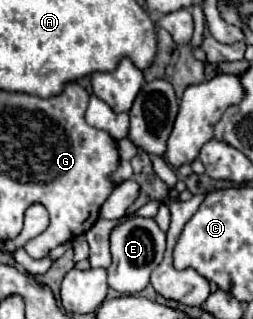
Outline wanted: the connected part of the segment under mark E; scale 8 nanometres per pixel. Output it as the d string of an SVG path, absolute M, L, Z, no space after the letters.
M133 218L117 226L111 234L113 262L107 268L109 286L119 294L137 294L149 284L151 272L161 264L165 252L165 232L159 230L153 218Z

